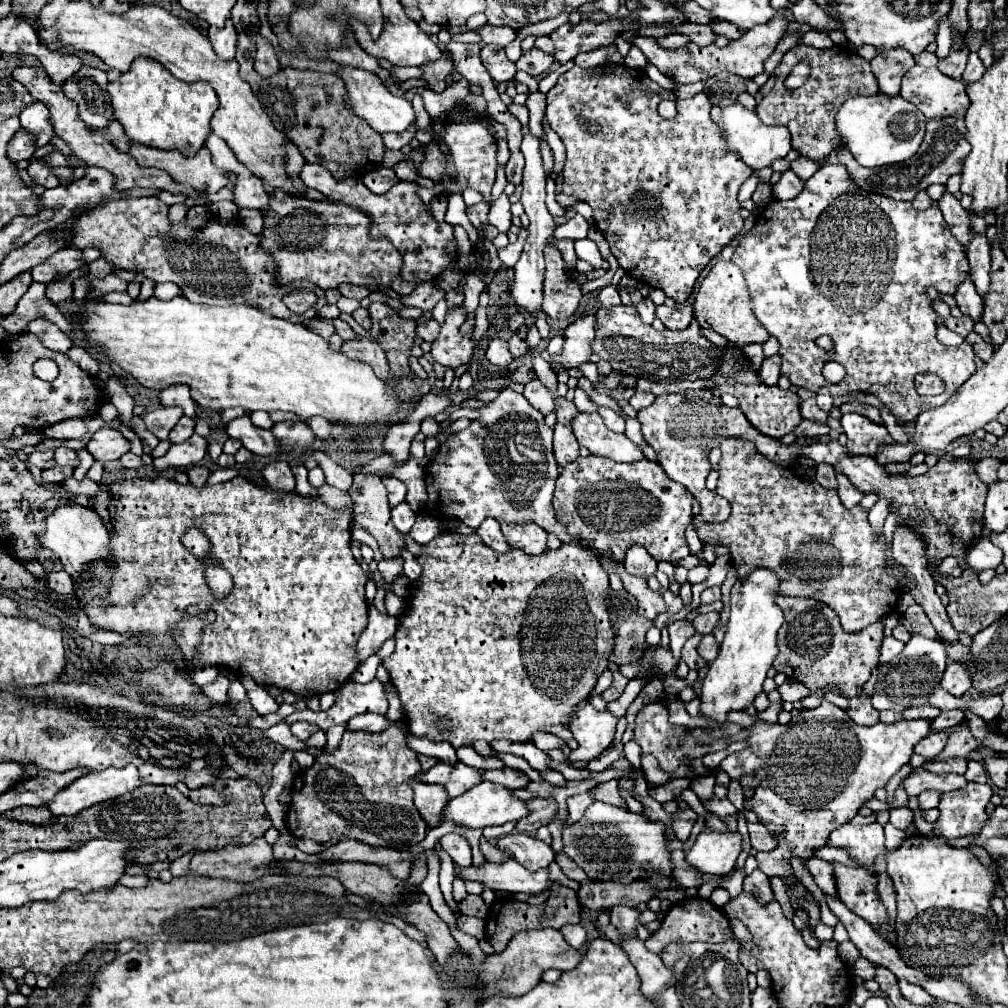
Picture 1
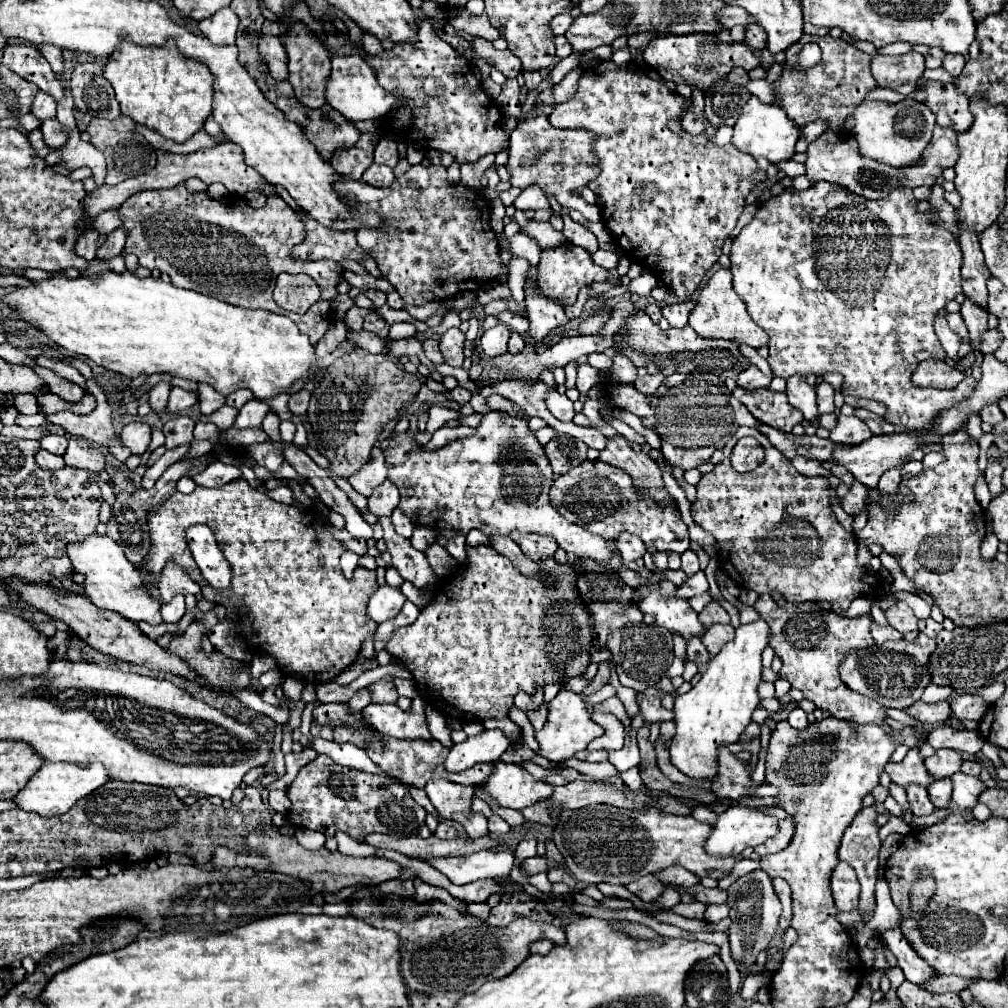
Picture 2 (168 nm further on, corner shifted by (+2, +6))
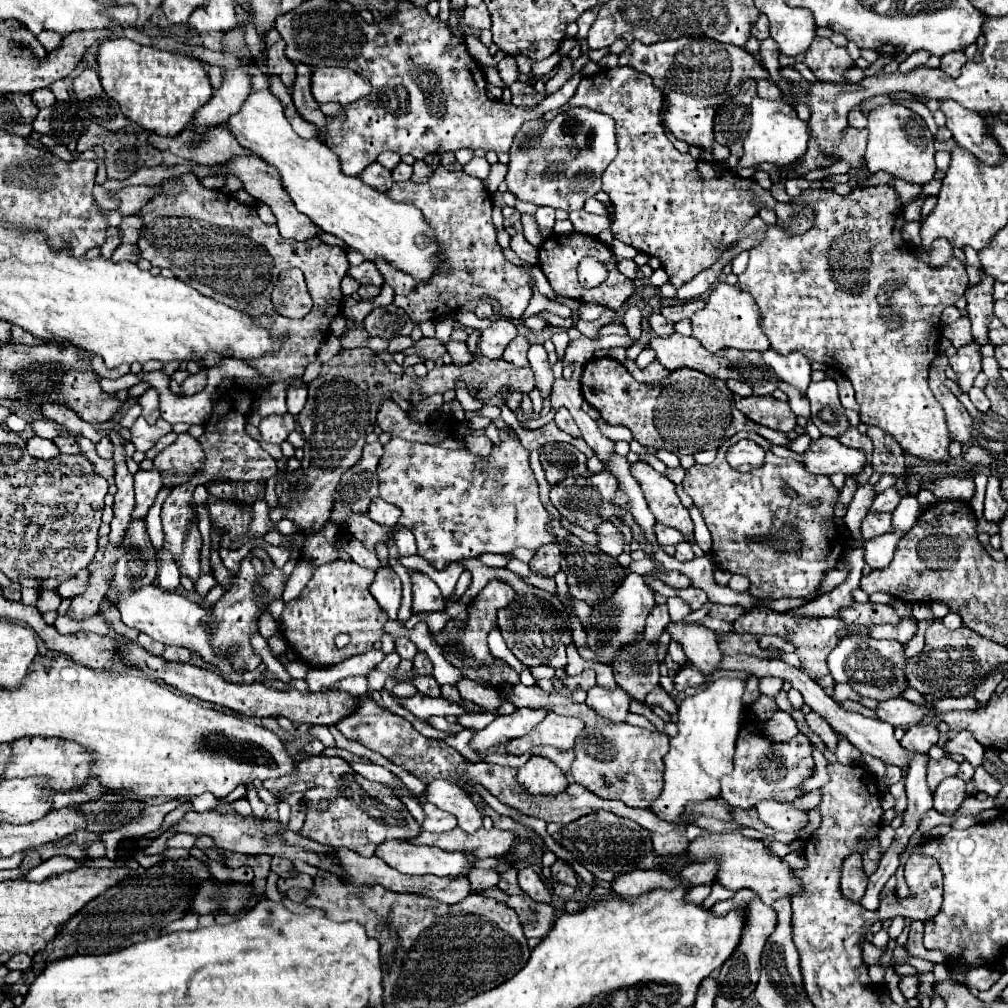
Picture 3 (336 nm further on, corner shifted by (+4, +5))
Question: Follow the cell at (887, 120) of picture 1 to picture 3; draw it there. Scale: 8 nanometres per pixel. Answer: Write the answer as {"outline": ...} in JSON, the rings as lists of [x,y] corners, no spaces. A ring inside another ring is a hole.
{"outline":[[[885,104],[869,114],[869,142],[865,150],[865,166],[869,172],[885,170],[893,178],[901,178],[913,184],[927,184],[935,174],[935,148],[933,136],[921,116],[901,104]]]}

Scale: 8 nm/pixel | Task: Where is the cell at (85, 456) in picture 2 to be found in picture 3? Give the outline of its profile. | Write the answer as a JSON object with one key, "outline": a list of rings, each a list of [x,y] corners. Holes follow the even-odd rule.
{"outline":[[[87,452],[85,454],[93,464],[95,464],[95,470],[97,470],[97,474],[101,474],[103,478],[113,478],[113,474],[115,474],[115,462],[113,460],[105,460],[105,458],[101,458],[97,452]]]}

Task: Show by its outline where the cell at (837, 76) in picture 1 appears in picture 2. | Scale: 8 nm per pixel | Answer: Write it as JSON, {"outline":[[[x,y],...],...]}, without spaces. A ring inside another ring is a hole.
{"outline":[[[805,33],[797,43],[793,43],[785,51],[783,73],[773,85],[775,87],[775,101],[773,103],[779,105],[781,109],[785,109],[787,117],[797,127],[803,127],[813,121],[825,121],[829,125],[829,131],[837,133],[843,127],[843,121],[851,117],[855,105],[859,105],[869,91],[877,89],[877,83],[871,75],[869,63],[871,63],[871,55],[859,51],[855,45],[849,45],[843,39],[833,39],[831,35],[817,37],[817,35]],[[809,41],[817,43],[821,47],[823,57],[815,67],[811,67],[807,71],[795,71],[793,63],[797,59],[797,53]]]}

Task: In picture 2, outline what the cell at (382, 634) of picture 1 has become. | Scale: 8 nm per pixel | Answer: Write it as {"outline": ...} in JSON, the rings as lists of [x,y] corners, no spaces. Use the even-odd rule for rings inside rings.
{"outline":[[[379,587],[367,605],[367,617],[373,619],[377,625],[393,619],[399,615],[401,607],[405,603],[405,595],[399,589],[393,587]]]}

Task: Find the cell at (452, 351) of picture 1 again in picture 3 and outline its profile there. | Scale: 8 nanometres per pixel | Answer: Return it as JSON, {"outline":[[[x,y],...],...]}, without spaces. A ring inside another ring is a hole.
{"outline":[[[449,340],[447,342],[447,352],[451,354],[453,364],[457,364],[457,366],[469,364],[473,360],[473,354],[469,352],[469,348],[467,348],[465,342],[453,342],[453,340]]]}

